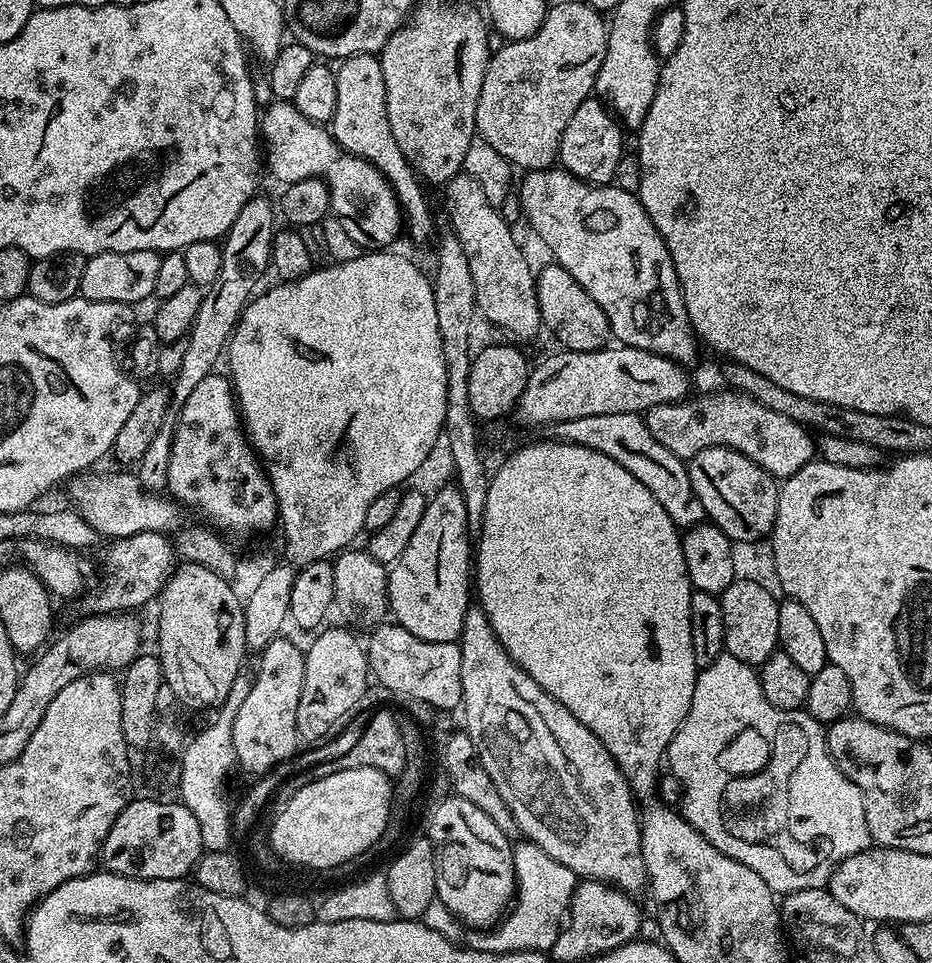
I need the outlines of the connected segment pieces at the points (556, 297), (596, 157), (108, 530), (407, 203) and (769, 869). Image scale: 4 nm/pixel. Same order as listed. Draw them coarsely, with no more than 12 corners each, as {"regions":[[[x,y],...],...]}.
{"regions":[[[555,262],[535,273],[543,327],[569,352],[605,347],[602,306]],[[584,100],[566,122],[559,167],[611,185],[626,152],[616,117]],[[128,472],[73,476],[68,496],[101,537],[181,527],[175,499]],[[373,53],[336,74],[330,131],[388,179],[406,232],[433,239],[425,189],[394,142]],[[723,652],[668,744],[679,811],[774,894],[873,843],[825,725]]]}

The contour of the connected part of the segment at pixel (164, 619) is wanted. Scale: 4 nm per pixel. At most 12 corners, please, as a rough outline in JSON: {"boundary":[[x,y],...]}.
{"boundary":[[184,562],[158,597],[177,705],[218,709],[249,655],[242,596]]}

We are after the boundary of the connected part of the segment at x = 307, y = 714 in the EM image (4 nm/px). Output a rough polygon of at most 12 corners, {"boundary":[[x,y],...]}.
{"boundary":[[347,627],[304,652],[300,744],[332,736],[370,685]]}

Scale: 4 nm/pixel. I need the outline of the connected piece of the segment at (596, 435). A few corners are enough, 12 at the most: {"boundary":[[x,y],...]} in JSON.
{"boundary":[[641,413],[553,424],[565,444],[630,470],[677,528],[705,519],[687,463]]}

